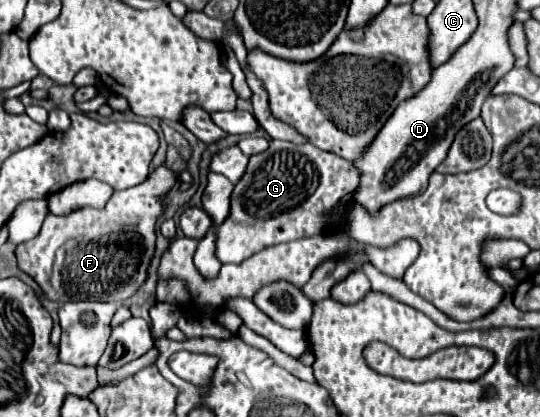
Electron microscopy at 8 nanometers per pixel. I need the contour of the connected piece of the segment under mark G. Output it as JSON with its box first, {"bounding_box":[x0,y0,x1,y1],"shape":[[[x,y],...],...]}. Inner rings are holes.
{"bounding_box":[216,140,358,264],"shape":[[[272,140],[266,152],[250,158],[244,180],[234,186],[230,214],[242,214],[242,222],[228,218],[216,228],[216,258],[222,264],[240,264],[268,246],[326,232],[330,220],[324,212],[342,196],[352,194],[356,184],[358,172],[350,160],[312,144],[296,146],[292,142]]]}

